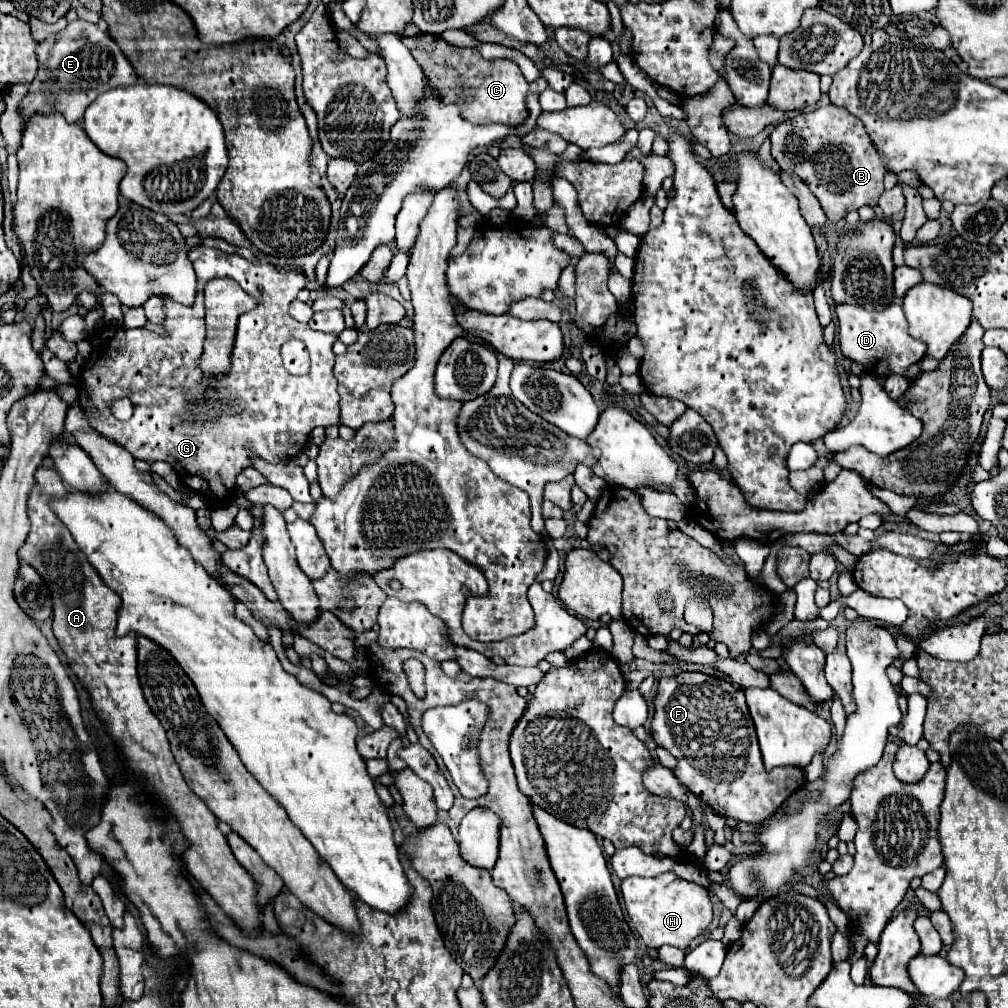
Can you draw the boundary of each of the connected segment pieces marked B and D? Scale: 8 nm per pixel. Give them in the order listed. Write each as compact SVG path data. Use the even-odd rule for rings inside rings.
M821 105L777 125L771 133L771 155L781 171L797 175L809 187L831 223L863 205L875 207L883 193L885 167L877 149L863 123L843 107Z
M891 303L887 311L865 311L859 305L837 305L835 315L839 321L839 345L843 355L861 363L873 377L887 377L891 373L903 375L909 365L921 361L925 355L925 345L911 339L905 313L897 303Z

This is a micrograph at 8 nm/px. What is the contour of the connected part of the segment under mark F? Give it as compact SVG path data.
M687 671L675 677L663 677L659 681L659 689L655 695L655 717L651 723L653 741L667 749L677 757L677 767L673 769L675 777L699 795L703 801L711 805L711 809L727 819L743 821L743 823L759 823L773 815L783 801L787 801L799 787L803 787L803 769L795 771L795 767L779 767L771 773L765 771L753 719L749 715L749 707L745 703L743 689L733 687L729 681L699 673Z

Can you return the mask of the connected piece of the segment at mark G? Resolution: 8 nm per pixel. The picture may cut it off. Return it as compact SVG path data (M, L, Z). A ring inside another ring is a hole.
M199 245L195 249L189 251L189 261L193 263L193 269L197 273L197 295L195 295L195 303L193 305L181 305L169 297L161 297L161 303L163 303L163 311L167 313L165 321L161 323L165 327L165 335L157 335L157 333L151 333L147 329L125 329L125 327L115 327L115 325L103 325L89 341L91 341L91 357L89 361L83 365L83 371L81 371L81 379L79 379L79 403L85 411L85 415L89 417L89 423L93 425L95 431L99 431L103 437L115 441L117 445L121 445L125 451L129 451L135 459L141 459L145 463L155 463L155 461L167 461L179 475L179 481L183 483L183 487L189 487L197 493L201 493L211 505L219 505L219 501L229 501L235 493L235 477L237 473L243 469L243 467L249 467L251 463L247 463L247 455L249 453L255 453L259 455L261 459L267 459L267 463L279 463L279 461L285 461L285 459L291 459L295 457L297 453L301 453L307 445L307 439L309 439L309 433L313 431L313 427L329 427L329 425L339 425L339 393L337 393L337 379L333 377L333 343L339 339L339 335L335 333L323 333L323 331L315 331L311 329L307 323L299 323L295 321L291 315L289 315L289 307L291 301L295 300L297 294L306 287L305 277L301 273L299 267L273 267L269 263L265 265L253 265L249 263L247 259L243 259L241 255L229 255L229 253L223 253L221 249L213 249L213 247L205 247L205 245ZM213 277L231 277L235 279L239 285L243 285L243 289L253 297L257 299L257 307L247 311L243 317L239 317L239 323L237 323L237 337L235 337L235 347L233 347L233 357L231 357L231 371L227 375L221 375L221 377L205 377L201 375L199 367L197 367L197 359L201 355L201 349L203 349L203 339L205 339L205 319L203 319L203 287L209 279ZM289 339L301 339L305 345L307 345L307 351L311 355L311 369L307 375L301 375L301 377L295 377L291 373L285 371L285 367L281 365L281 355L279 355L279 349L281 349L281 343L289 341ZM129 395L131 403L133 403L133 417L129 421L119 421L115 419L115 415L111 413L111 401L119 401L121 397Z

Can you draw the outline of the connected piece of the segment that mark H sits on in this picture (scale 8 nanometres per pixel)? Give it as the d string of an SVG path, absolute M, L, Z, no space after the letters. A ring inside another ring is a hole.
M673 871L661 873L657 877L627 877L621 883L621 893L637 933L651 949L657 949L661 945L687 949L693 939L705 933L713 919L707 889L677 877Z

